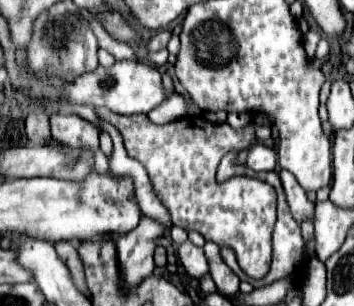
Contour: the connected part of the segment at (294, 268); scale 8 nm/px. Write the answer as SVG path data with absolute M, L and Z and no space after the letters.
M265 172L265 182L269 182L275 190L277 190L277 226L273 228L273 238L271 238L271 244L273 244L273 262L271 262L271 270L265 278L255 280L249 278L237 264L235 260L235 252L229 248L229 246L221 246L221 258L223 262L241 278L241 281L248 281L254 288L261 288L269 285L279 278L285 278L289 274L293 274L295 278L303 272L303 264L305 264L305 258L303 258L303 238L301 238L301 228L297 226L297 222L293 222L293 216L289 214L289 206L285 202L285 194L283 194L283 188L281 188L281 180L279 180L279 174L277 172Z

